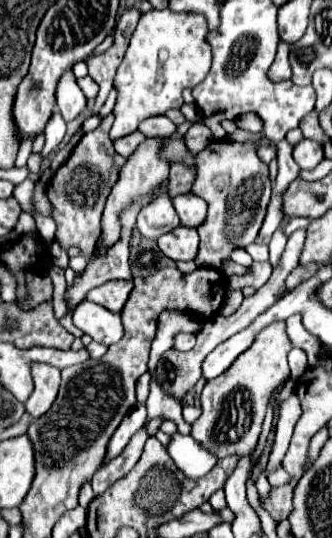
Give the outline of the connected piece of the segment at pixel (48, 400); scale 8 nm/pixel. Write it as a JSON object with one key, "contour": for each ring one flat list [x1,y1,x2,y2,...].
{"contour":[[37,364,31,374,33,374,35,390,27,400,25,408,33,418,39,418,45,412,49,412,49,408,57,398,59,384,61,384,61,370,49,364]]}

